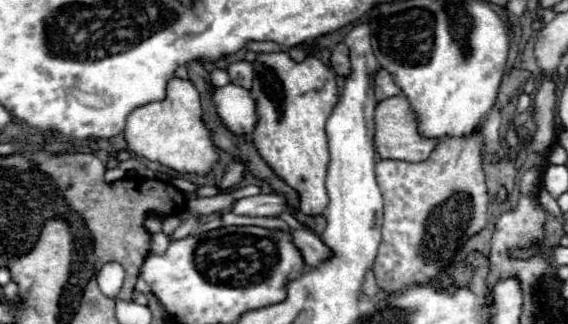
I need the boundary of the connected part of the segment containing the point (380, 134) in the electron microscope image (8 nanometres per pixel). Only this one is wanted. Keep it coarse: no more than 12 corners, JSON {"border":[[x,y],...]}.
{"border":[[404,95],[376,105],[374,145],[382,159],[426,161],[422,137]]}

